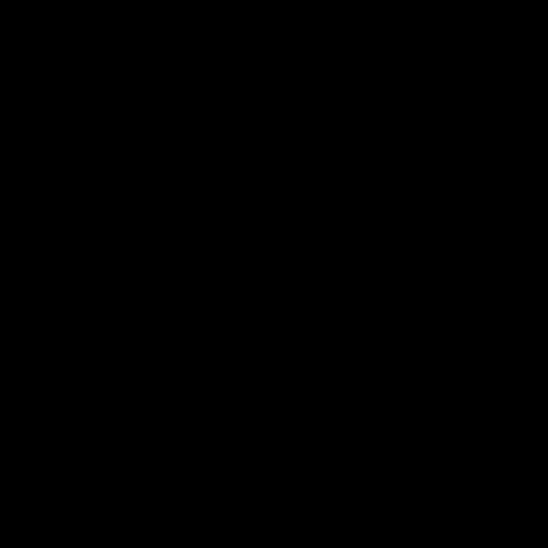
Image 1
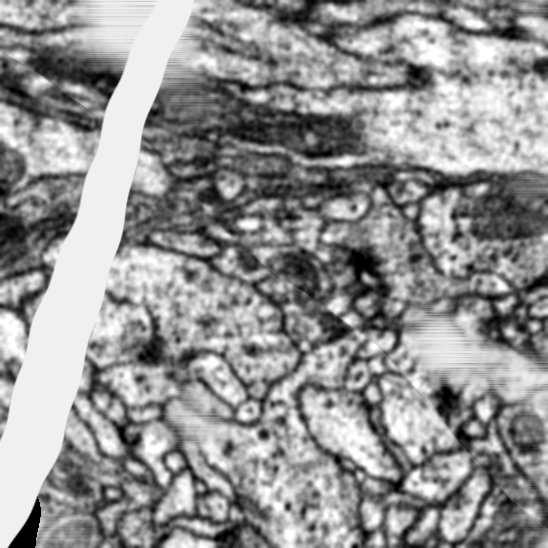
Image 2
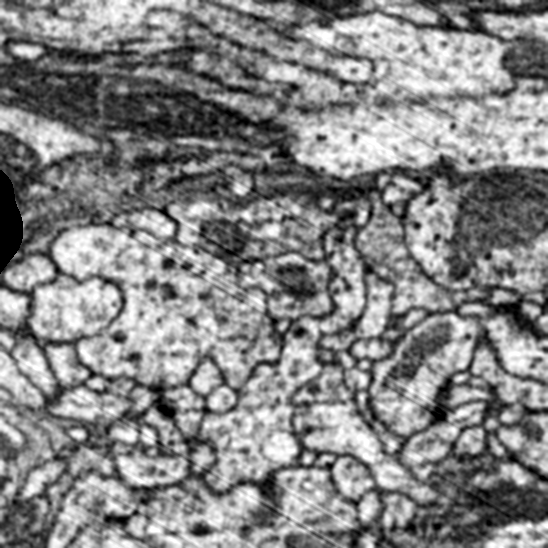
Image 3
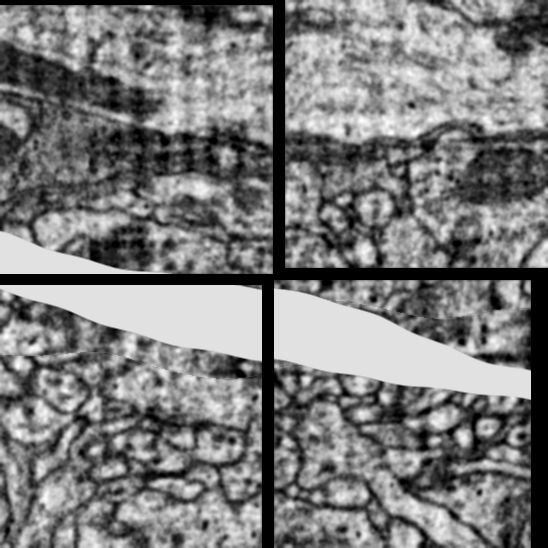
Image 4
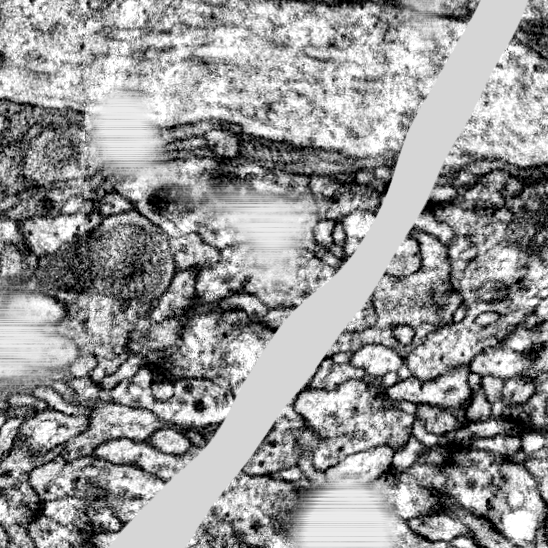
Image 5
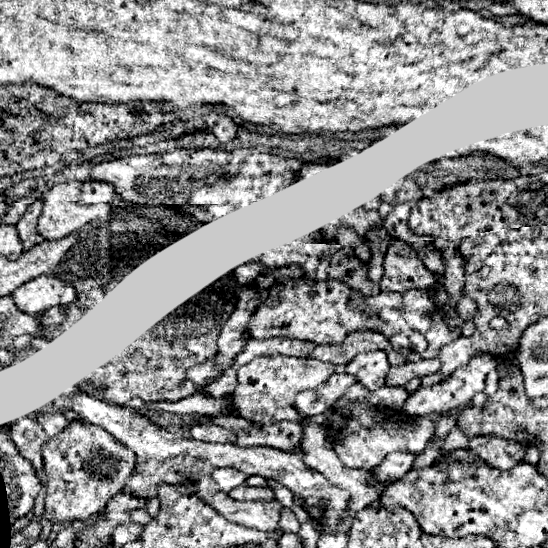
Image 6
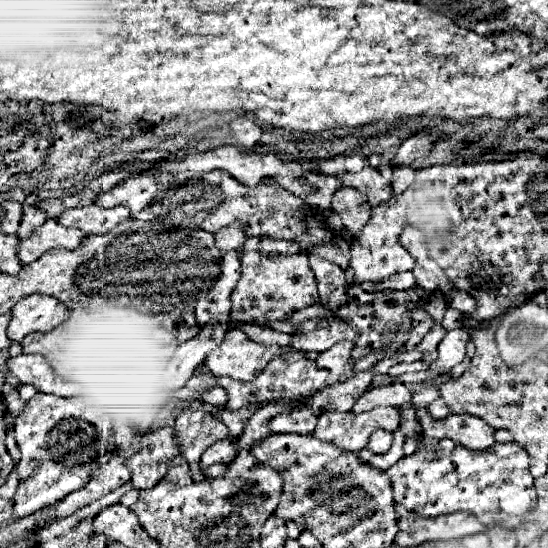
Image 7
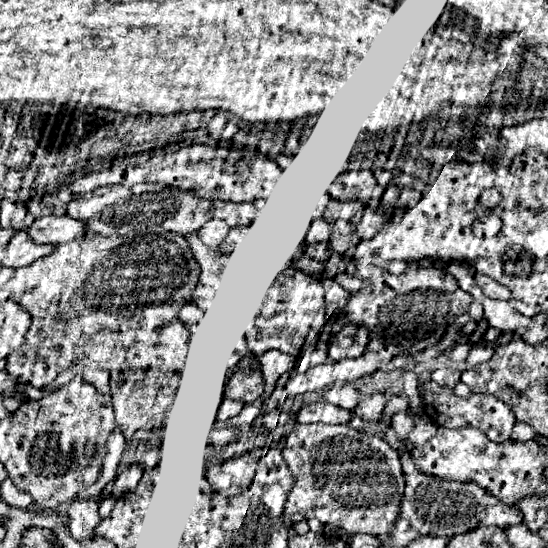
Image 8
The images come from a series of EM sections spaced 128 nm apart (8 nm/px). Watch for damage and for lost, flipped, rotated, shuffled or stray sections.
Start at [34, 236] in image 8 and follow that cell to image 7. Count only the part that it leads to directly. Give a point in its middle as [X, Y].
[92, 220]

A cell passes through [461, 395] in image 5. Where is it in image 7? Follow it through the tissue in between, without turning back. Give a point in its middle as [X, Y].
[452, 350]

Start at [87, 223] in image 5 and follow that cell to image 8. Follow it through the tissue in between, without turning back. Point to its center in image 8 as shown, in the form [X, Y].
[20, 253]

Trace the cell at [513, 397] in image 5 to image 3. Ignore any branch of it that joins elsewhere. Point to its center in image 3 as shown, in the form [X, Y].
[431, 446]

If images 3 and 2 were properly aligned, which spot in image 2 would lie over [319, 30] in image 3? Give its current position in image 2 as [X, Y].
[317, 22]

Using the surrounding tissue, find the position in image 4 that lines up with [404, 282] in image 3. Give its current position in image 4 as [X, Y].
[404, 247]

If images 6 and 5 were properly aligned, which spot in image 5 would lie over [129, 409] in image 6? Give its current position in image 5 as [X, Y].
[85, 375]

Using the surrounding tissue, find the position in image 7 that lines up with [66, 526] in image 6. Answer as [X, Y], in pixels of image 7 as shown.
[39, 502]

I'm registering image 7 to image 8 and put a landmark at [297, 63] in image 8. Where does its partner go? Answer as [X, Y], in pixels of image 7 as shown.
[321, 53]

